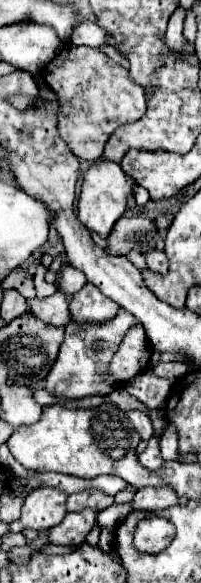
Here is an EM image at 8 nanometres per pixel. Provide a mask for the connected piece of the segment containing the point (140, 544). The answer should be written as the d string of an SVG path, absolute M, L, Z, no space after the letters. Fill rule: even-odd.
M146 517L136 525L134 533L134 545L138 551L146 553L158 553L160 549L166 549L168 543L174 537L174 525L162 517Z

